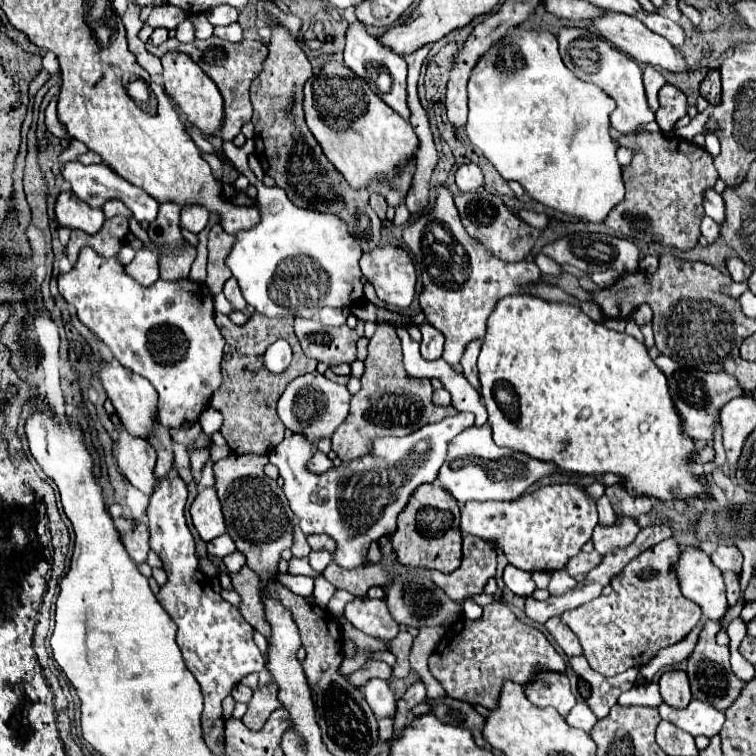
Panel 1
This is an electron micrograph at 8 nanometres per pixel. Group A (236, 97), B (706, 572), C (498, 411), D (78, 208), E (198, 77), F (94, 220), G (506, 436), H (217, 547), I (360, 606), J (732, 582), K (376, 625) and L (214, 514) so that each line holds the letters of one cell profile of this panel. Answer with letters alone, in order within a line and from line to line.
A
B
C G
D F
E
H
I K
J
L

